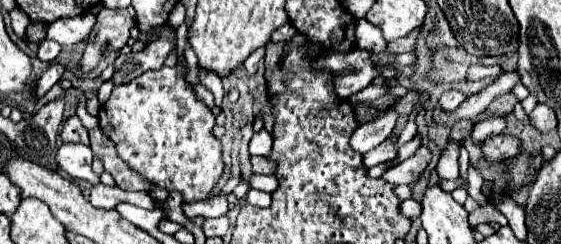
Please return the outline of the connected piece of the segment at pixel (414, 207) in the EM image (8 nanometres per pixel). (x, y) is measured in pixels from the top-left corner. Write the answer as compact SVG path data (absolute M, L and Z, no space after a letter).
M410 198L410 200L404 200L400 204L400 212L404 216L408 216L408 218L418 218L422 214L422 206L420 206L420 202L416 202L416 200Z

